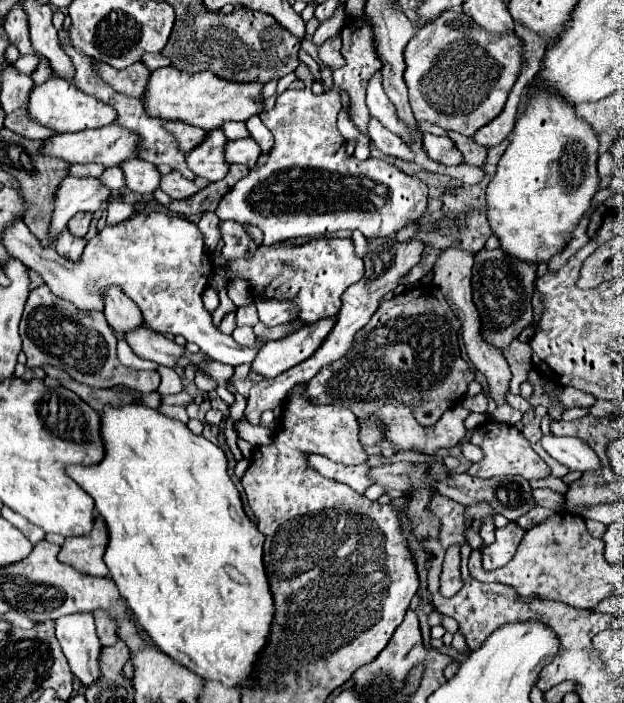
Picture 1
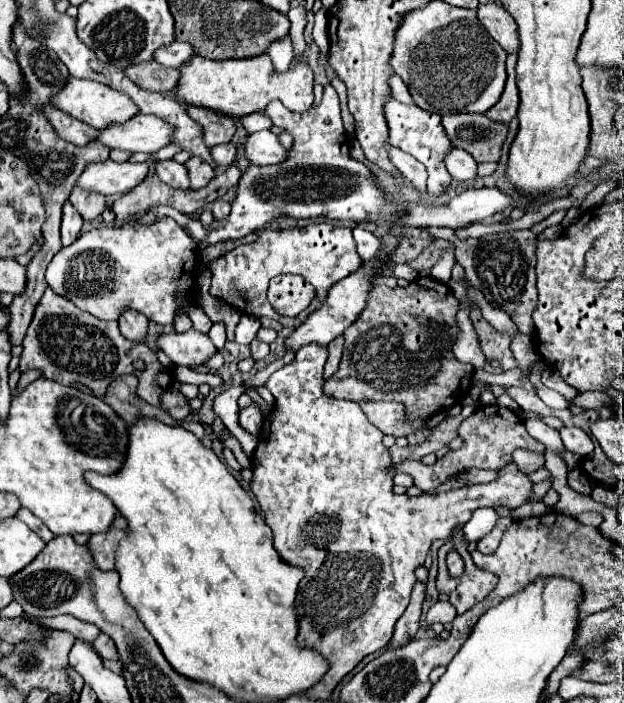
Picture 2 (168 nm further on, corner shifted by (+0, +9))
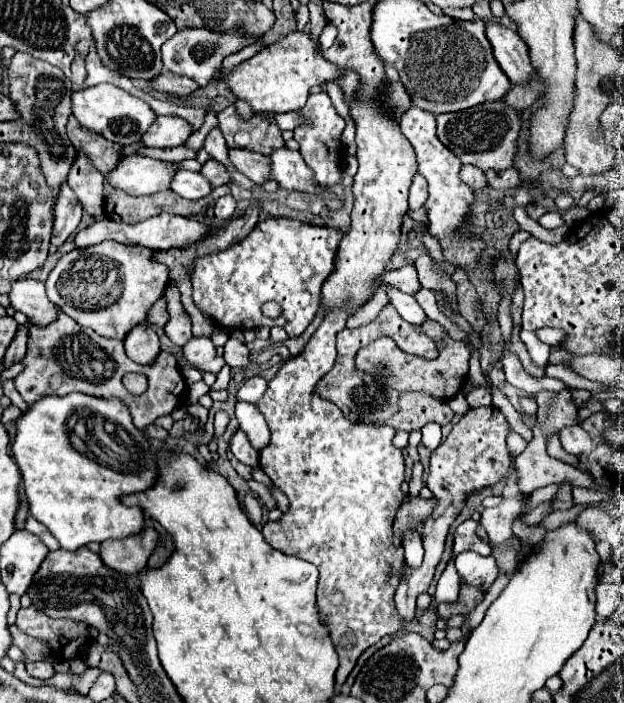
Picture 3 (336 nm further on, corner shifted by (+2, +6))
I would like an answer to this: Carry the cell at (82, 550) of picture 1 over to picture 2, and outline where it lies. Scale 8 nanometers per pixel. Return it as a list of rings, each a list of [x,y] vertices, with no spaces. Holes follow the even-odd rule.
[[[118,515],[106,533],[98,533],[98,535],[90,537],[88,549],[92,551],[94,561],[102,571],[114,569],[114,555],[116,555],[118,543],[126,535],[126,527],[128,527],[126,519],[122,515]]]

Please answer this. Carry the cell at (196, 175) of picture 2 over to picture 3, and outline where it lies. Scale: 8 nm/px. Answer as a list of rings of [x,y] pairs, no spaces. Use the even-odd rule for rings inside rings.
[[[212,158],[202,164],[200,174],[210,182],[212,188],[222,186],[222,184],[230,184],[230,174],[226,172],[226,168],[220,166],[220,162],[216,162],[216,160],[212,160]]]

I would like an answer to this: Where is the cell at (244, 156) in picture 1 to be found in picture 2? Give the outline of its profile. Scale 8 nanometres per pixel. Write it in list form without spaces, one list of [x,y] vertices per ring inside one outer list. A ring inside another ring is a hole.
[[[258,131],[246,137],[246,157],[254,165],[276,165],[286,159],[288,149],[284,149],[272,131]]]

